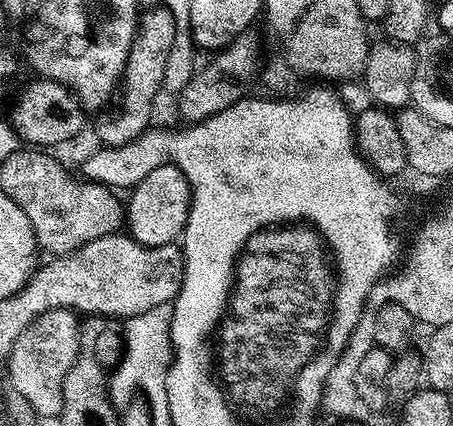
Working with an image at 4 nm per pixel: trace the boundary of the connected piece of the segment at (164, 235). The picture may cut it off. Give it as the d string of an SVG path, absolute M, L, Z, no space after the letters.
M165 165L146 173L141 183L131 188L128 196L126 231L136 243L147 247L161 247L167 243L176 243L183 236L188 210L194 206L194 200L188 178L178 167Z

